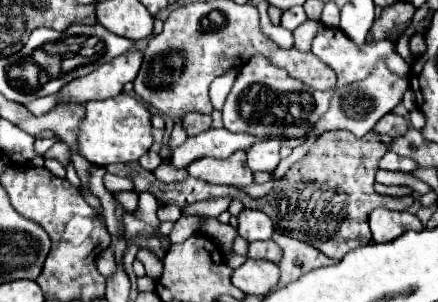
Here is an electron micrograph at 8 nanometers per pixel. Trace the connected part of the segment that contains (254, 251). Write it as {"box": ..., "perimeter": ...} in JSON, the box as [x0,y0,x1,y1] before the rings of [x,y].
{"box":[248,240,280,264],"perimeter":[[[272,240],[250,242],[248,258],[254,258],[254,260],[268,260],[268,262],[278,264],[278,262],[280,262],[280,246],[276,246],[276,242],[272,242]]]}

